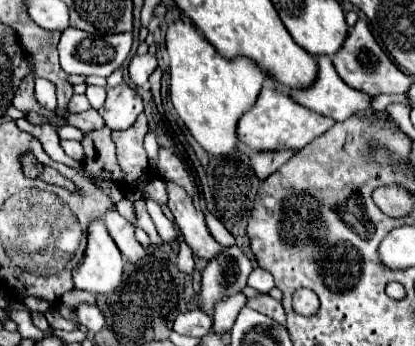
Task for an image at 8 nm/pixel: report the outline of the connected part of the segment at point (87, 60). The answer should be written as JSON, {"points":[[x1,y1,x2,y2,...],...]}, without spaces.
{"points":[[68,27,62,31,58,53,60,53,60,67,68,75,100,75,108,77,116,69,122,67,132,47,132,33,120,33,120,35,106,35,106,37,92,37,90,33]]}

